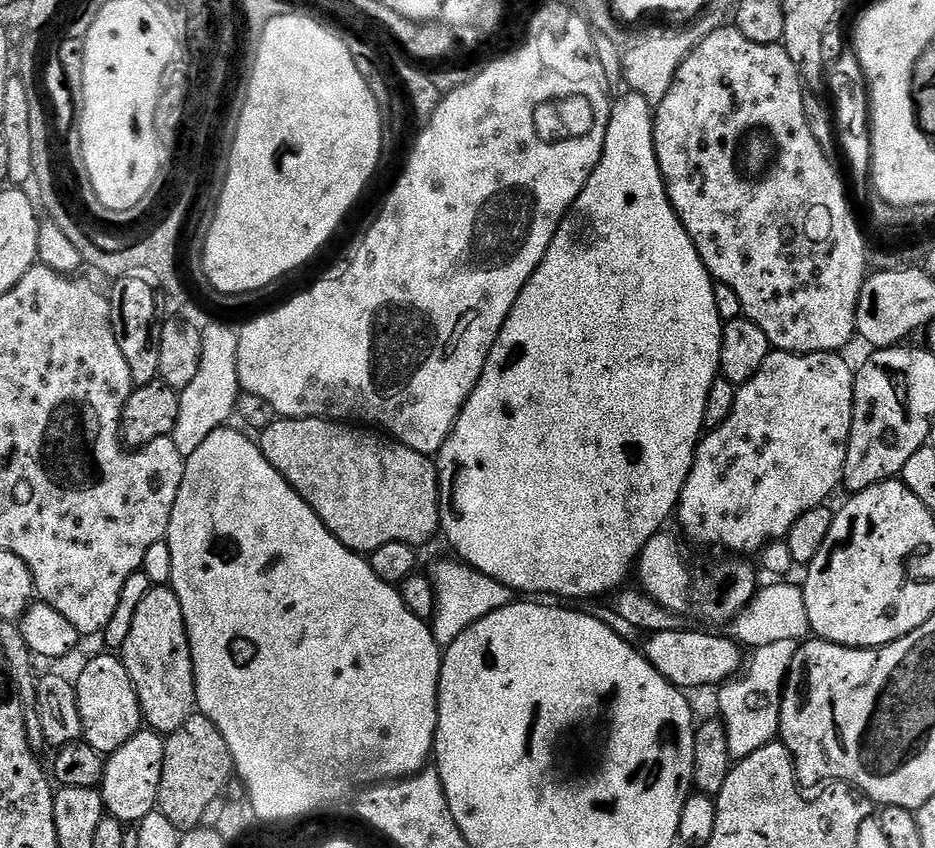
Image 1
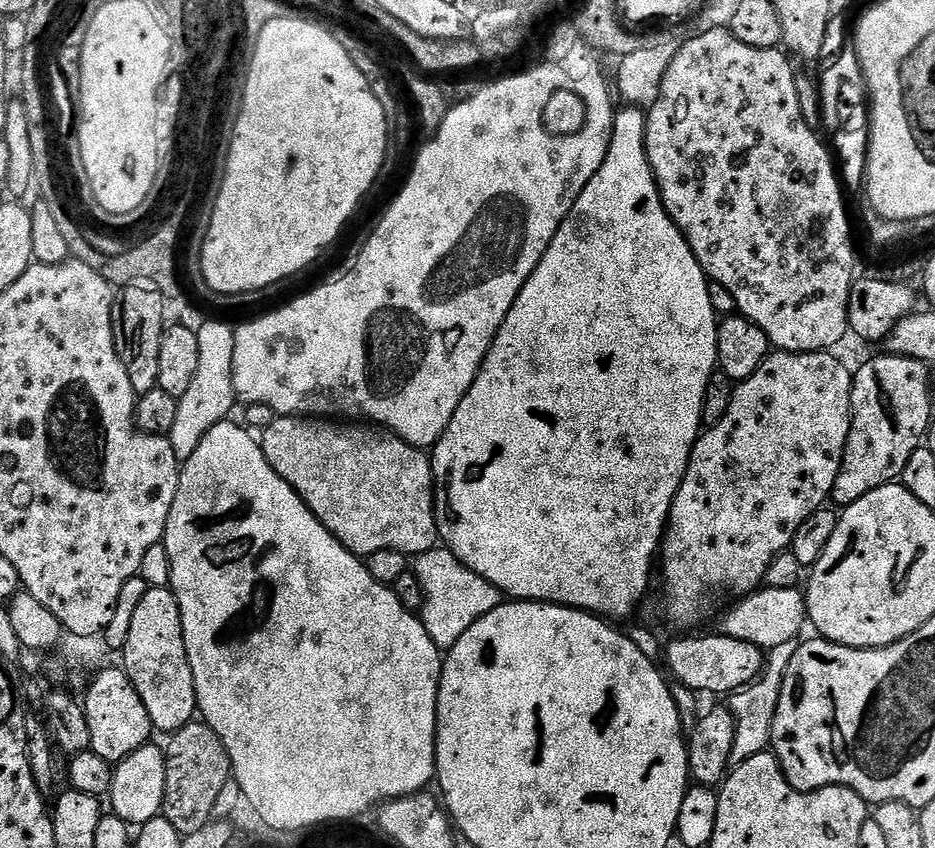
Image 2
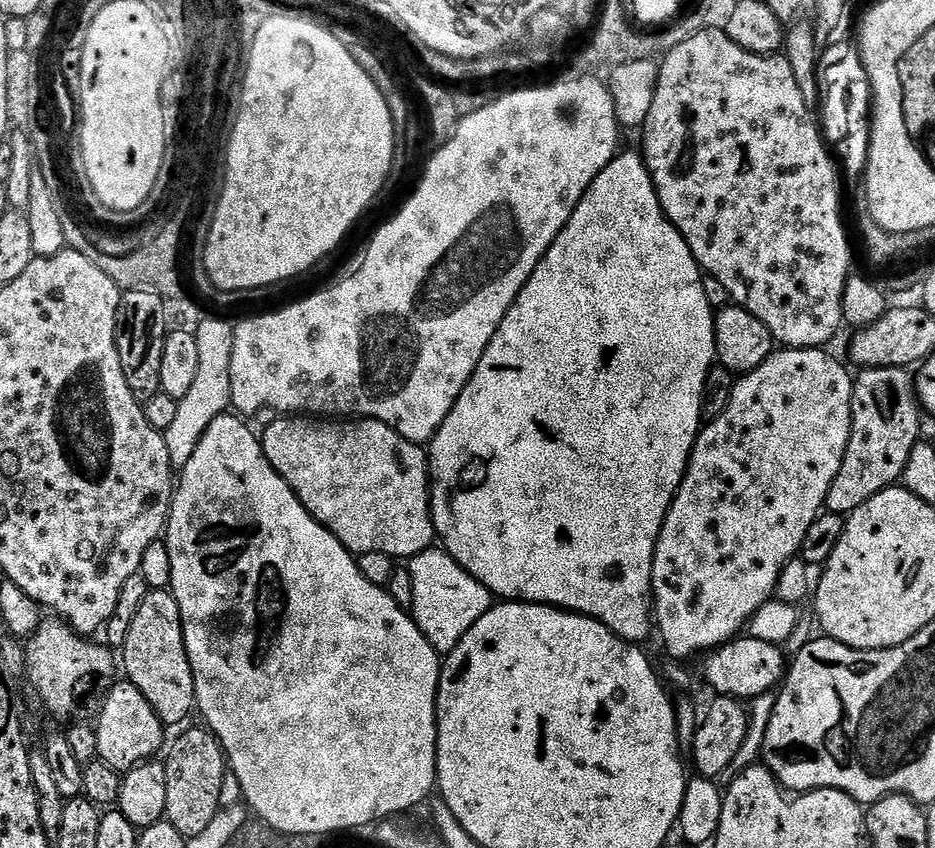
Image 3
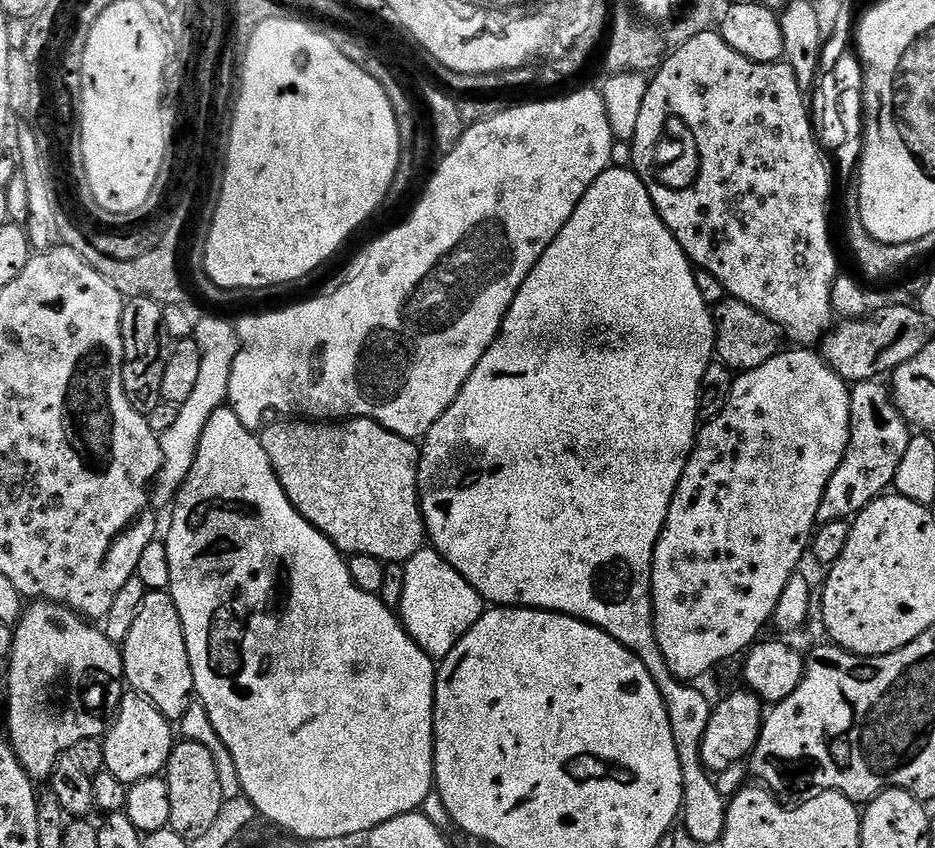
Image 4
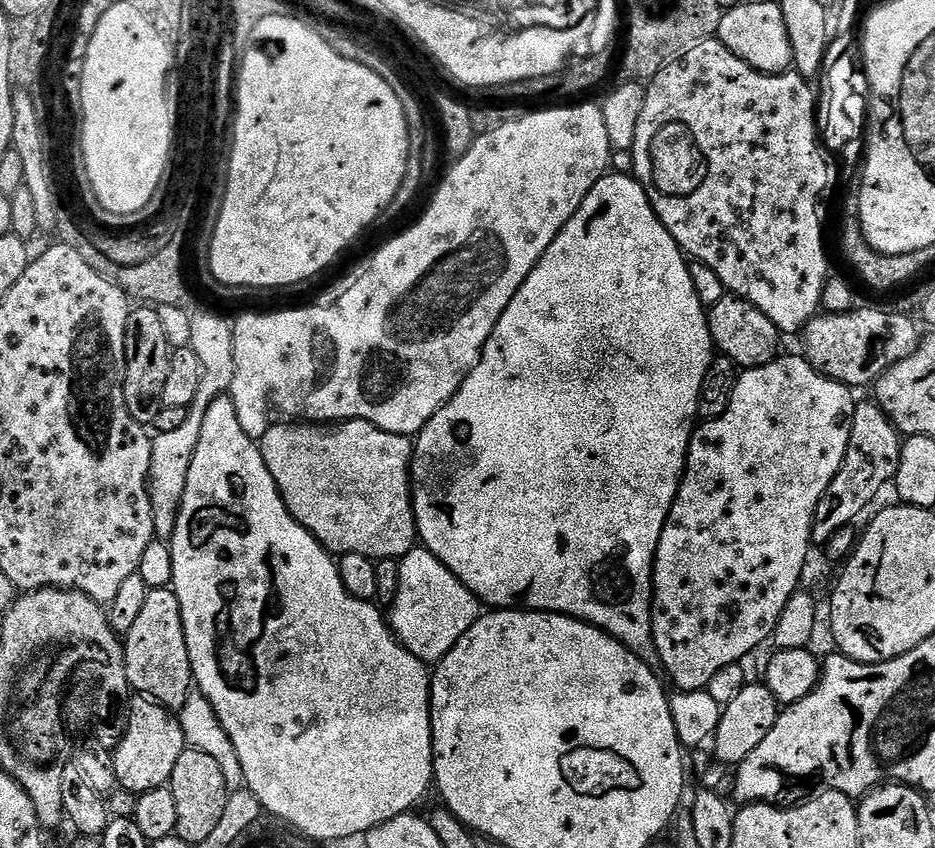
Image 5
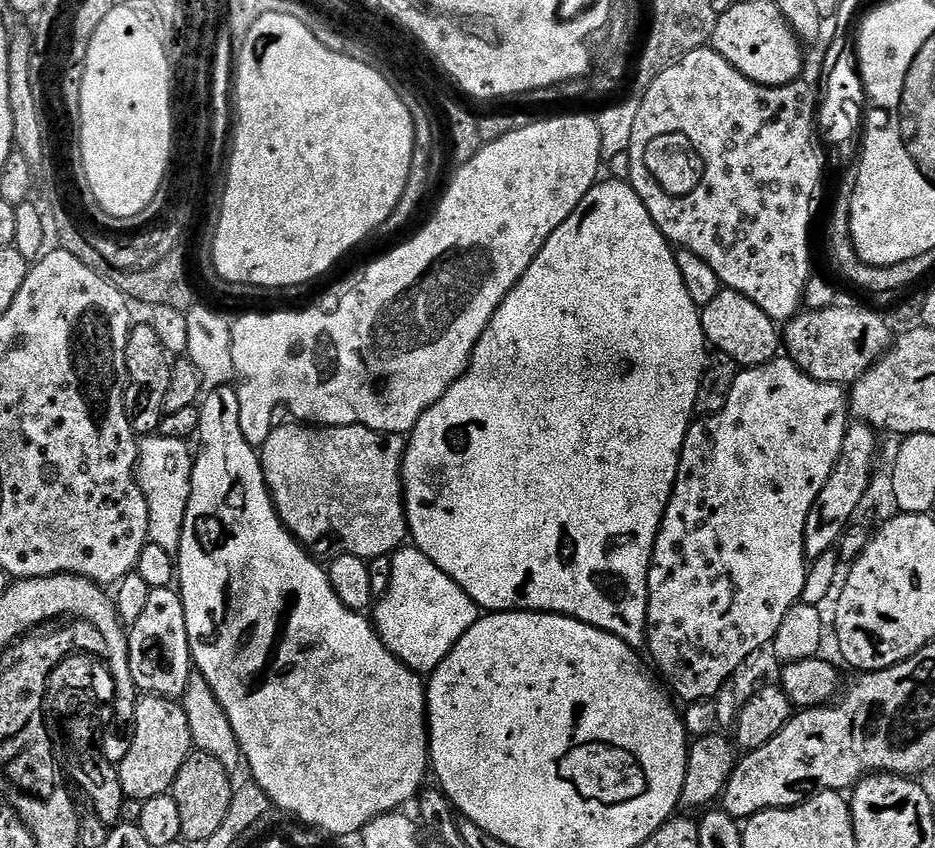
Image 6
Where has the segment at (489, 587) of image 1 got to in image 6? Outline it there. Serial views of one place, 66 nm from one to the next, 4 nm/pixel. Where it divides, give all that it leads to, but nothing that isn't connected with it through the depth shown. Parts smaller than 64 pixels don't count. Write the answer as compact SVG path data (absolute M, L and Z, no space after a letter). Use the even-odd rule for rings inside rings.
M401 546L391 555L390 590L374 604L376 632L379 643L400 659L403 667L421 674L430 674L454 650L458 638L470 630L482 615L482 609L473 602L470 594L442 574L422 550L415 546Z

